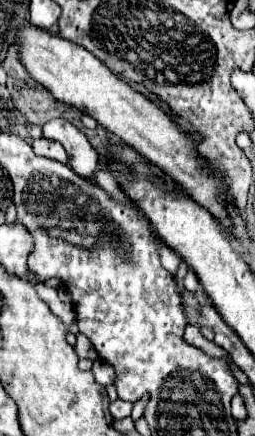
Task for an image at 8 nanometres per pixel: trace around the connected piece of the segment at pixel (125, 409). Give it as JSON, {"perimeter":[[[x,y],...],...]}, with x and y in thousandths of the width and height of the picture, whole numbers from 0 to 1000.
{"perimeter":[[[459,915],[459,920],[443,920],[443,924],[427,929],[427,943],[435,943],[443,961],[490,961],[490,956],[514,952],[514,924]]]}

